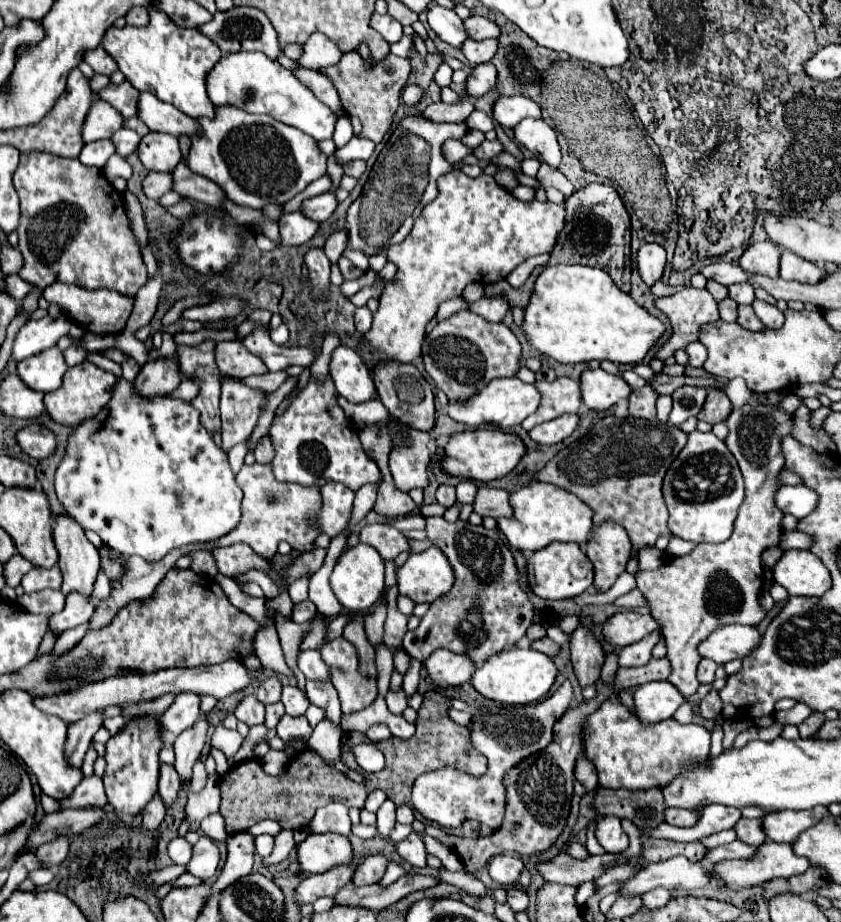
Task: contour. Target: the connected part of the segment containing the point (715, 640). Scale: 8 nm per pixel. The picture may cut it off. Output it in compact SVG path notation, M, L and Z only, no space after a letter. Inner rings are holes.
M723 626L717 628L705 642L699 646L699 654L703 658L711 658L717 664L725 664L729 660L745 658L757 644L761 642L761 634L755 626Z

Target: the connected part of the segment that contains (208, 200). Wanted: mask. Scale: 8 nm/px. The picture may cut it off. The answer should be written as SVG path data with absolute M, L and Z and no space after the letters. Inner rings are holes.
M179 162L173 174L173 190L185 198L193 198L197 202L203 202L211 208L223 210L223 200L227 198L225 192L211 180L193 174L185 162Z

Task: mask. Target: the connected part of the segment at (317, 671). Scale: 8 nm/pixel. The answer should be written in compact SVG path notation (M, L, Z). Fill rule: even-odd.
M319 650L299 652L297 664L299 664L299 670L301 670L309 680L331 680L329 668L327 668L325 662L321 660Z

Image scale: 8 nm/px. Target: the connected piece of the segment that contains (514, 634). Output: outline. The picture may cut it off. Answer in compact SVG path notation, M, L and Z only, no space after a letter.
M441 516L427 518L425 532L427 532L429 542L433 546L441 548L443 554L449 558L449 562L455 570L455 584L447 596L435 600L429 606L429 612L421 618L421 624L417 626L417 630L405 634L403 650L421 662L427 660L431 656L431 652L437 648L445 648L451 652L463 652L479 668L479 666L483 666L483 662L487 658L513 648L515 642L525 636L525 630L533 622L535 606L529 600L527 592L521 588L513 554L505 546L505 542L499 538L499 534L473 534L473 526L469 522L461 522L461 520L447 522Z

